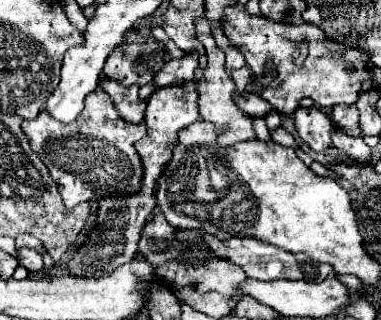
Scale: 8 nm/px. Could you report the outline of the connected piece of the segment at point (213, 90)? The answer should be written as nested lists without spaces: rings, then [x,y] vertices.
[[[200,16],[194,22],[194,36],[204,44],[206,48],[206,56],[208,56],[208,66],[204,70],[204,76],[198,78],[198,106],[200,106],[200,116],[218,124],[218,126],[226,126],[228,130],[224,134],[220,134],[218,144],[220,146],[232,146],[234,142],[242,142],[242,140],[250,140],[254,138],[254,130],[252,130],[252,120],[248,118],[248,114],[244,114],[236,102],[234,102],[234,82],[230,78],[230,74],[226,74],[224,70],[224,52],[216,46],[214,36],[212,36],[212,24],[208,22],[208,18]]]

